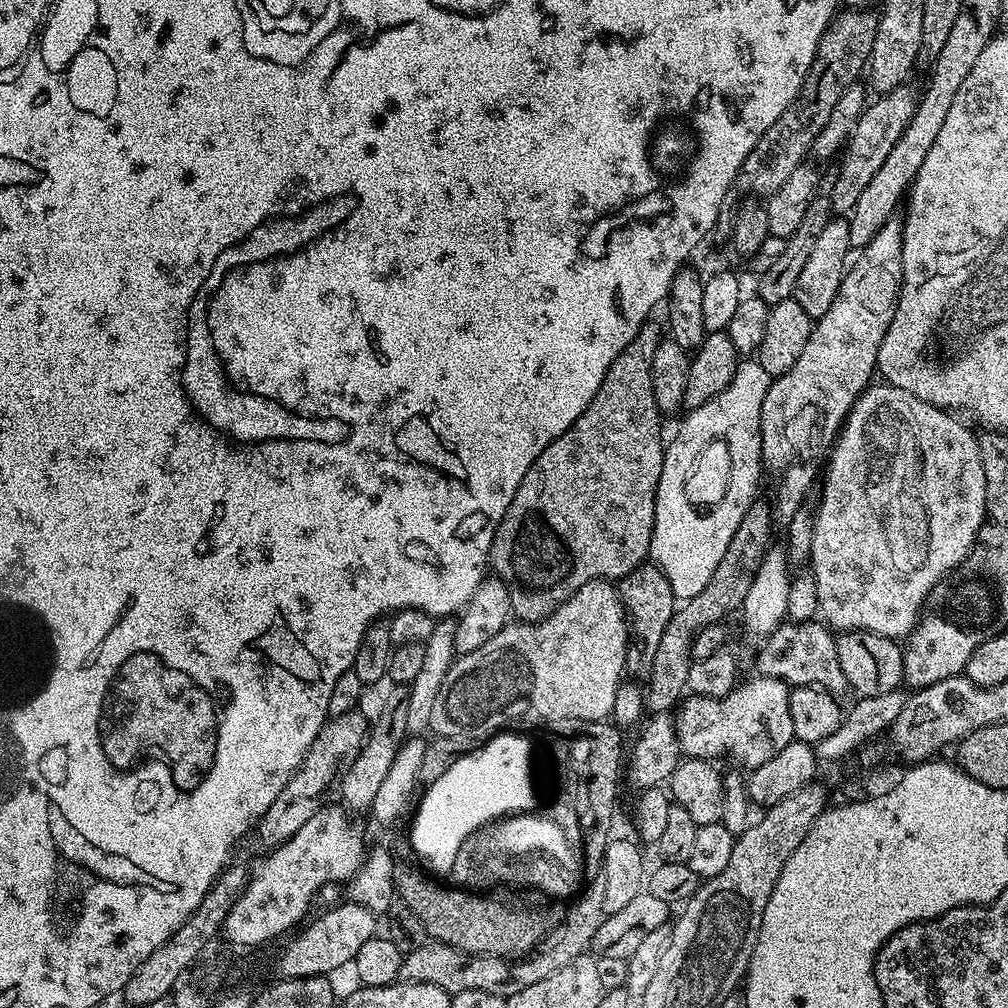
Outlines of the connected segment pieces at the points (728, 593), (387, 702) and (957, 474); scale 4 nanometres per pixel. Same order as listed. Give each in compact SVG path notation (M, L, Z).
M764 498L756 499L750 510L746 510L738 530L734 530L734 538L730 538L730 546L726 546L726 554L722 554L722 562L718 562L718 570L714 570L710 582L706 582L706 587L702 589L702 594L683 601L682 607L670 618L665 632L662 633L662 642L658 642L658 650L654 650L647 665L648 684L644 688L644 707L649 713L671 713L685 695L692 636L706 626L720 624L727 612L736 612L744 603L758 566L762 564L762 558L774 544L772 520L774 521L773 505L769 501L767 504Z
M397 684L389 689L388 697L385 698L380 713L377 714L376 720L374 716L371 721L368 738L364 741L358 758L354 758L354 766L350 766L350 770L346 770L346 774L340 779L338 793L340 792L341 798L345 800L343 803L349 809L371 809L378 789L382 787L382 781L386 779L390 766L394 766L394 758L409 735L406 717L410 710L410 687L406 684Z
M880 382L869 387L856 399L856 404L848 413L844 427L838 433L838 439L831 449L828 464L828 477L824 480L824 493L820 496L820 508L815 509L816 525L814 526L814 546L810 571L818 582L818 602L820 603L819 615L833 629L855 630L857 632L873 632L879 636L893 638L907 637L908 633L916 626L918 613L924 607L928 598L928 591L939 580L958 567L976 543L978 530L984 525L984 511L986 511L986 474L982 470L982 454L980 441L977 435L971 432L960 420L955 420L951 411L937 408L935 404L922 402L914 394L901 388L894 388L887 382Z

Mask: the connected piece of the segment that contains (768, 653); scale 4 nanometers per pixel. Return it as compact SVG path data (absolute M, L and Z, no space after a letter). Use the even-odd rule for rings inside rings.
M783 622L766 636L760 653L756 656L757 676L769 676L783 680L789 686L801 688L824 688L827 692L840 694L848 688L842 668L838 666L836 641L823 623ZM828 631L828 632L827 632Z

